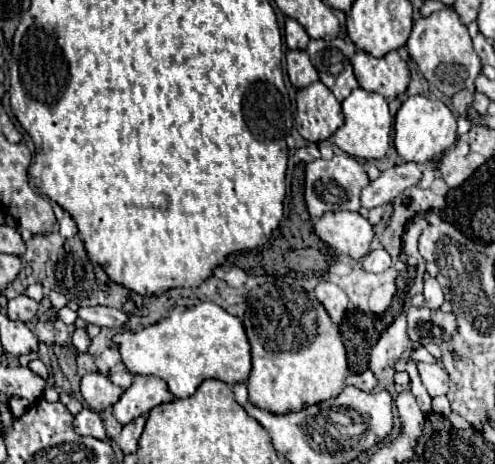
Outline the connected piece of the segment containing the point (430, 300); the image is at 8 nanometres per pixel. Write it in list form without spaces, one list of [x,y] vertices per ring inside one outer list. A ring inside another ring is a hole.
[[[428,277],[424,281],[424,299],[426,299],[428,309],[440,309],[440,305],[444,303],[444,293],[436,277]]]

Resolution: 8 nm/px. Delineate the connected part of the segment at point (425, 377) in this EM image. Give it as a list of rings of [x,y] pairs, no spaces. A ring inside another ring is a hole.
[[[416,363],[422,383],[426,385],[430,397],[446,395],[448,393],[448,373],[442,369],[440,363]]]

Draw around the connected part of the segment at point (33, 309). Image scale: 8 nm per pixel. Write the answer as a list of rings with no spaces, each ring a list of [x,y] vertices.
[[[18,295],[8,301],[8,317],[20,321],[32,321],[38,315],[38,303],[26,295]]]

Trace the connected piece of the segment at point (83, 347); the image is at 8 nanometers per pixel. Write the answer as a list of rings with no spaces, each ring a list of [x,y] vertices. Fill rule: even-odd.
[[[78,327],[78,329],[74,331],[74,335],[72,335],[72,345],[74,345],[78,351],[88,351],[90,343],[92,343],[92,339],[90,339],[86,327]]]

